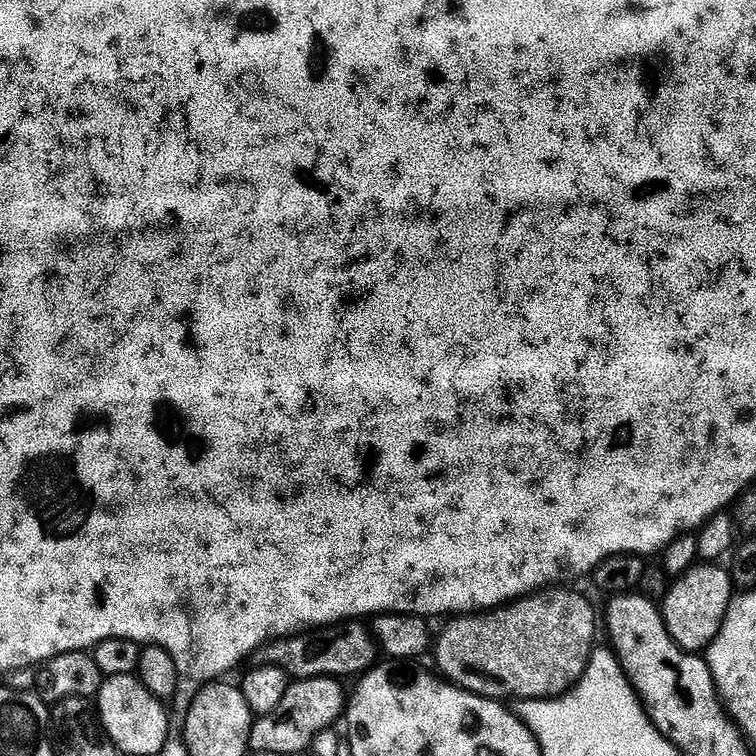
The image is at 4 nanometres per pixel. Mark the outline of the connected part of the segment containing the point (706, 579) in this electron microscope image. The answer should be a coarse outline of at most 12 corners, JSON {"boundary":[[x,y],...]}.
{"boundary":[[704,562],[671,581],[664,625],[703,653],[734,599],[727,567]]}

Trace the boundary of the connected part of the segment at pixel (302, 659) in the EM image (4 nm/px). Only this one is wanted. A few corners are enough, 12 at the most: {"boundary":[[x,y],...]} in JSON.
{"boundary":[[364,622],[269,640],[257,665],[305,677],[359,677],[377,663]]}

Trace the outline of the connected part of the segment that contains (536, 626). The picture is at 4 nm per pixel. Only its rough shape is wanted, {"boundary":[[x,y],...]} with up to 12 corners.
{"boundary":[[553,586],[464,614],[439,675],[497,702],[575,688],[596,612]]}

